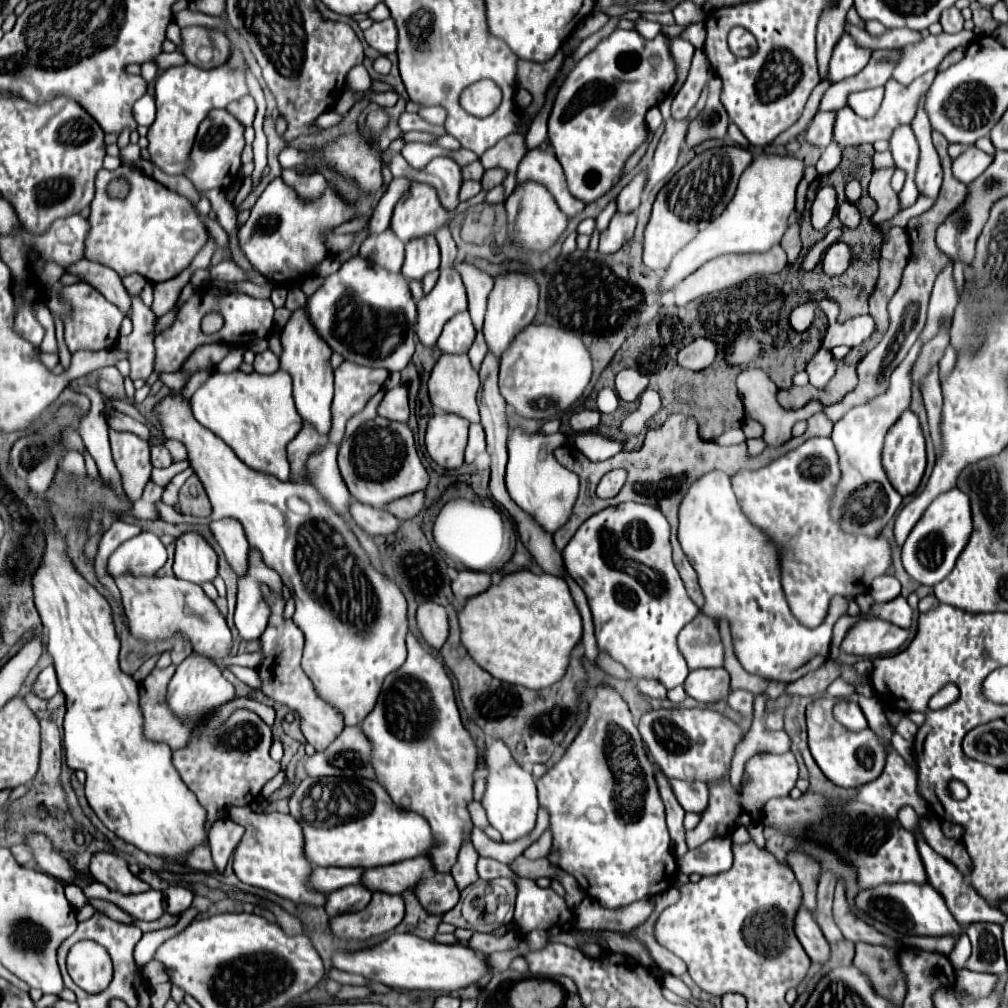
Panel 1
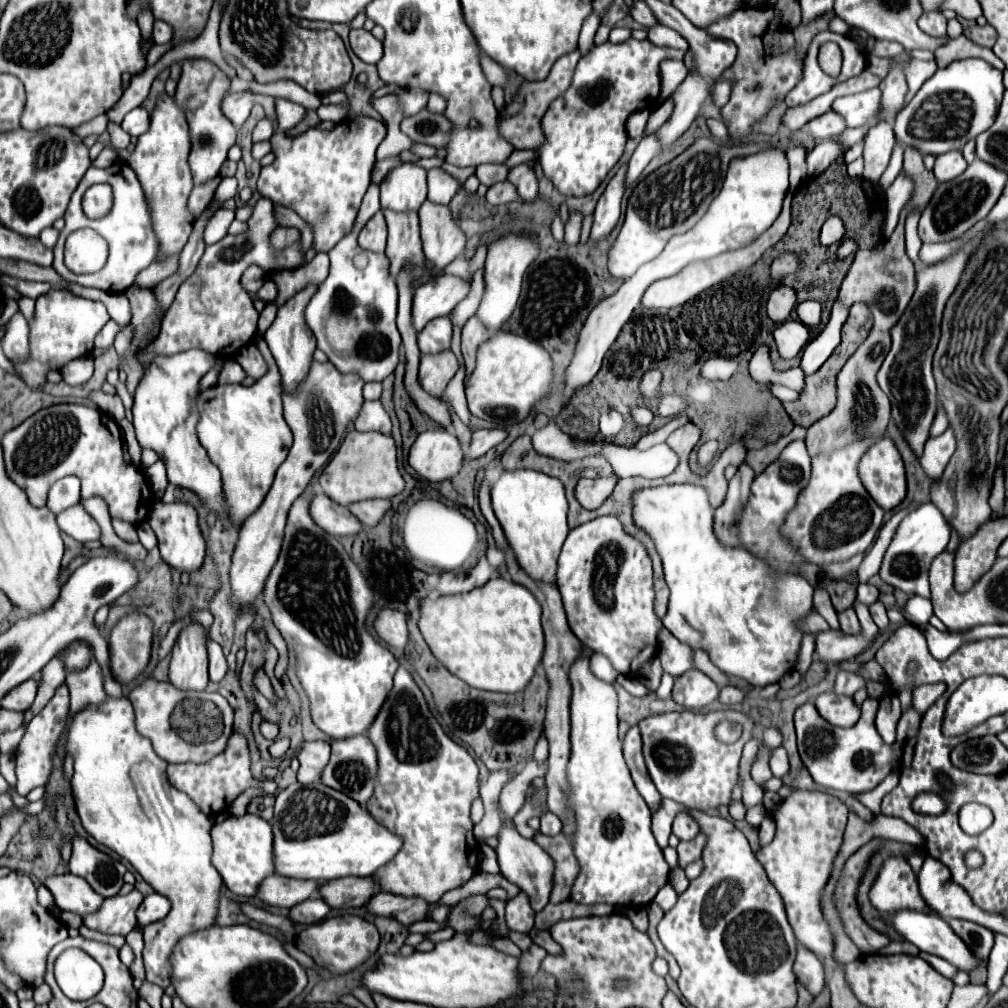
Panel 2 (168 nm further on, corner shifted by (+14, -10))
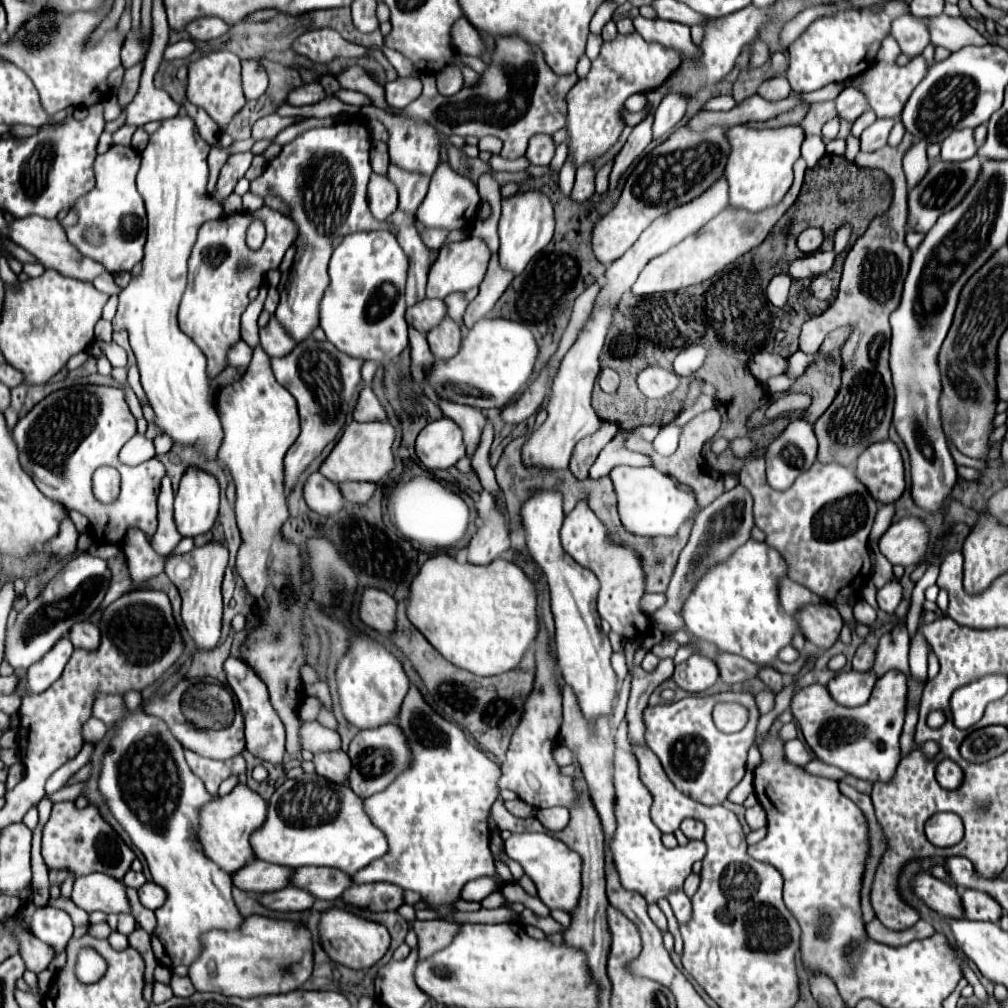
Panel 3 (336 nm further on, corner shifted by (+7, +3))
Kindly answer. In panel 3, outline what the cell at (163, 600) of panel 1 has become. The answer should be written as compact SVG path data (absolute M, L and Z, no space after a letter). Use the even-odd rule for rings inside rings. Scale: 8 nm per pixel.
M227 657L223 667L225 667L225 673L227 673L227 685L231 687L231 691L239 699L239 709L241 709L243 723L245 723L247 751L261 761L267 761L267 763L273 763L273 765L283 763L283 757L285 757L285 727L281 723L279 715L275 713L275 709L271 707L265 683L255 675L255 671L251 667L247 667L237 657Z

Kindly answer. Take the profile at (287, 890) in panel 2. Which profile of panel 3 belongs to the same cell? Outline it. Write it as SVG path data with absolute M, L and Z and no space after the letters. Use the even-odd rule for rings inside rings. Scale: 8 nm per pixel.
M255 859L255 863L249 863L247 867L243 867L243 871L235 871L231 879L233 879L233 885L241 891L271 893L289 885L291 869Z

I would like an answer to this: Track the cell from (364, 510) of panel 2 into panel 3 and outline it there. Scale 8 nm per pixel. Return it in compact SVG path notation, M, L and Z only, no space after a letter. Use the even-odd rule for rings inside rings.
M339 483L339 491L345 501L367 503L375 491L375 483Z

